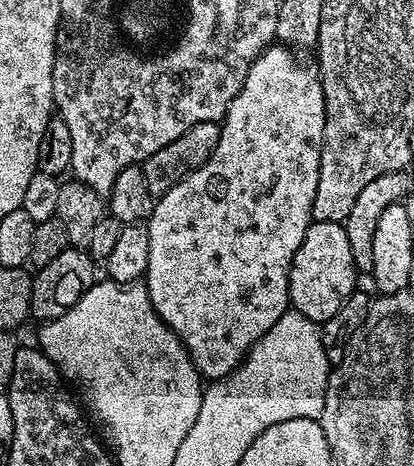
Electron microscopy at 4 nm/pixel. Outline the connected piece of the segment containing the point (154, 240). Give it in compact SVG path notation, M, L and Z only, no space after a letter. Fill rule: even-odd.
M273 44L263 50L254 60L246 76L246 84L234 96L228 109L228 115L222 120L218 148L194 172L186 175L181 182L174 184L156 198L156 207L146 223L150 236L150 264L146 275L148 295L158 312L158 316L180 337L188 355L204 380L223 380L244 361L252 345L278 324L280 317L290 308L288 300L288 273L294 260L294 252L306 236L306 228L312 223L312 205L318 188L320 175L320 153L324 143L324 93L319 73L304 62L299 62L297 55L283 44Z

